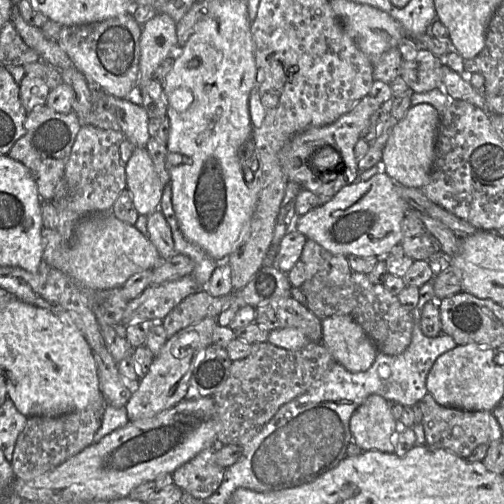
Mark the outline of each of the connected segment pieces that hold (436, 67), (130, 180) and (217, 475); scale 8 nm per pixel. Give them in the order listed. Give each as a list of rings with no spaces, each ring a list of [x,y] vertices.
[[[421,48],[414,59],[403,60],[400,76],[413,92],[427,92],[442,86],[443,65],[439,57]]]
[[[135,147],[125,164],[125,172],[126,189],[131,193],[136,210],[140,215],[149,216],[159,208],[164,186],[146,148]]]
[[[219,445],[204,449],[194,458],[178,467],[173,473],[173,482],[197,499],[211,496],[221,485],[226,469],[215,461]]]

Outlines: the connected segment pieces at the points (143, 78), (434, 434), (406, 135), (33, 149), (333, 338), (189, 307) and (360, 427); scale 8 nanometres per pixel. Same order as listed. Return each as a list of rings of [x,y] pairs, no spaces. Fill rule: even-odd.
[[[156,13],[142,26],[140,36],[139,74],[134,94],[140,94],[142,87],[145,87],[153,79],[155,70],[163,60],[172,58],[171,53],[176,46],[179,46],[176,35],[176,22],[169,15]]]
[[[430,393],[422,399],[423,420],[426,445],[431,448],[447,450],[460,458],[467,458],[479,445],[489,445],[501,441],[502,432],[497,419],[489,411],[465,411],[438,404]]]
[[[428,103],[412,105],[394,127],[383,148],[385,172],[403,186],[422,188],[431,175],[436,152],[436,139],[441,116]]]
[[[47,104],[36,106],[27,114],[25,133],[8,152],[8,156],[23,164],[32,174],[43,201],[51,201],[64,175],[72,146],[82,123],[74,111],[62,114]]]
[[[330,316],[322,321],[322,344],[335,361],[352,373],[368,370],[378,350],[363,328],[349,316]]]
[[[205,289],[190,294],[163,319],[167,338],[204,318],[217,317],[231,304],[231,296],[232,292],[229,295],[215,297]]]
[[[377,394],[367,397],[350,419],[353,441],[363,451],[394,453],[399,429],[399,422],[392,415],[390,403]]]

